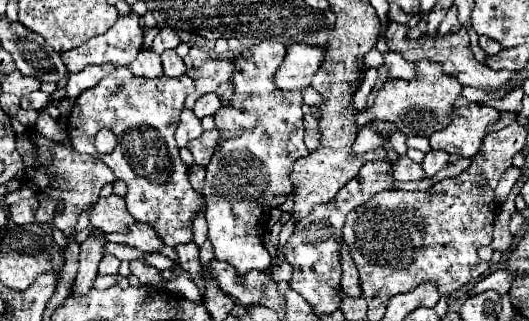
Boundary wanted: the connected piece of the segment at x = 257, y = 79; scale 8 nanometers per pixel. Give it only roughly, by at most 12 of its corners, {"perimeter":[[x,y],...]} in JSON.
{"perimeter":[[285,45],[235,59],[215,93],[203,197],[215,259],[265,271],[269,203],[289,195],[303,99]]}

